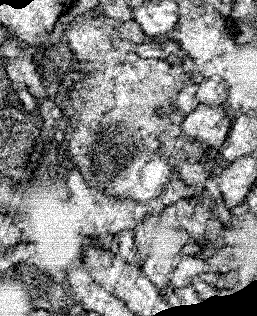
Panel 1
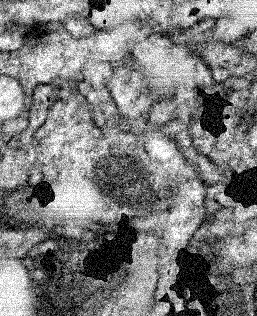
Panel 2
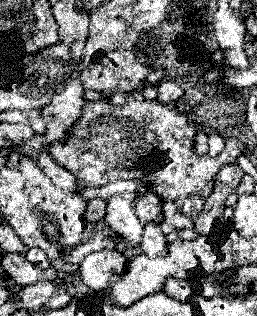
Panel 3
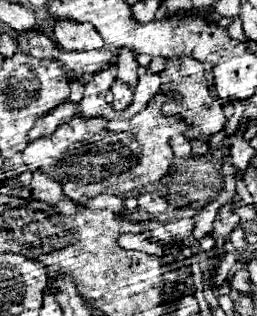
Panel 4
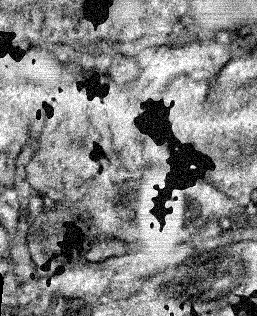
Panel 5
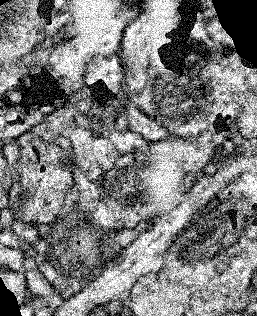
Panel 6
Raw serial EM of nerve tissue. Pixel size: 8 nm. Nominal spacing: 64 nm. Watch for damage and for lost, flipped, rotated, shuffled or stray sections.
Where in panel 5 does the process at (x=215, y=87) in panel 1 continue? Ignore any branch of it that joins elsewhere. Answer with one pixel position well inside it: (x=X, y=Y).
(x=119, y=129)

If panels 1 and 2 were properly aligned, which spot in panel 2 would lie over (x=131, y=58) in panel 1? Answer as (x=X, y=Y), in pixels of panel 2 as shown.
(x=40, y=135)

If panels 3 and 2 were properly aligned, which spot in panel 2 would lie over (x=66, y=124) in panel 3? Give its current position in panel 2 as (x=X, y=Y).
(x=182, y=203)

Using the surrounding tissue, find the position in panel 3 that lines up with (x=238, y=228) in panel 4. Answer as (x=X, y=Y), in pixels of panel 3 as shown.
(x=250, y=61)

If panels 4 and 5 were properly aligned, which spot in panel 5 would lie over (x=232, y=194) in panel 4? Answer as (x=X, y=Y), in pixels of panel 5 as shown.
(x=19, y=247)

